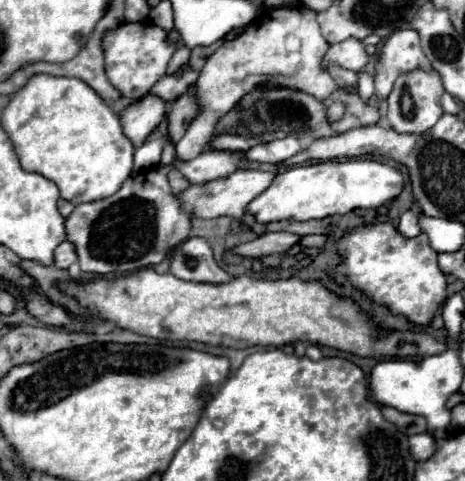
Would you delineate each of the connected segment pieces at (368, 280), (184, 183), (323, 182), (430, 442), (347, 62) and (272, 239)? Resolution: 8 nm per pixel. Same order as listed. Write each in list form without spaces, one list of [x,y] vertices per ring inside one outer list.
[[[390,223],[366,225],[366,227],[354,229],[346,239],[342,239],[338,243],[338,251],[344,257],[344,261],[334,269],[336,281],[338,283],[346,283],[346,281],[352,283],[354,287],[358,287],[366,295],[370,295],[376,303],[386,305],[392,313],[408,317],[410,323],[428,325],[432,321],[436,309],[446,301],[446,279],[438,267],[436,251],[430,247],[426,233],[420,233],[414,239],[406,239]]]
[[[172,169],[170,173],[168,173],[168,181],[170,181],[170,187],[172,187],[172,191],[178,195],[178,193],[182,193],[184,189],[188,189],[188,185],[190,185],[190,181],[178,171],[178,169]]]
[[[324,161],[308,167],[294,167],[276,175],[272,185],[262,195],[252,199],[244,211],[264,225],[272,221],[324,219],[330,215],[346,215],[358,207],[376,209],[384,203],[390,203],[402,191],[402,183],[402,175],[396,169],[378,161]]]
[[[430,433],[410,435],[410,451],[416,461],[426,461],[436,453],[436,449],[438,449],[438,443]]]
[[[350,37],[348,41],[340,41],[336,45],[330,45],[326,57],[324,57],[324,67],[328,63],[336,63],[344,69],[350,71],[362,71],[370,61],[370,55],[366,53],[366,45],[360,39]]]
[[[268,233],[264,237],[258,237],[254,241],[248,241],[240,247],[232,249],[232,253],[240,255],[240,257],[266,257],[272,253],[286,253],[296,243],[300,243],[300,239],[302,239],[302,235],[298,235],[298,233]]]

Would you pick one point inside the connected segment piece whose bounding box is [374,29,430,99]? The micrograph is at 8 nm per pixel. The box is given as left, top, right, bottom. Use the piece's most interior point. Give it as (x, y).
(402, 52)

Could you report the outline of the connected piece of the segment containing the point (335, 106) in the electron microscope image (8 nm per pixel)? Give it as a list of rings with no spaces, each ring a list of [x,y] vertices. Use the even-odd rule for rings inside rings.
[[[336,101],[336,103],[332,103],[332,105],[328,105],[328,107],[326,107],[326,121],[328,121],[328,123],[340,121],[340,119],[344,117],[344,113],[346,113],[346,105]]]

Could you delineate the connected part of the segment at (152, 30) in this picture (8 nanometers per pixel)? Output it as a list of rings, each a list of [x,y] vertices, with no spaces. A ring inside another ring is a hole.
[[[124,23],[120,25],[116,31],[110,31],[104,37],[104,69],[106,69],[106,77],[108,81],[128,99],[138,101],[144,95],[148,95],[148,91],[152,89],[152,85],[166,75],[166,67],[170,57],[174,55],[176,45],[166,41],[166,31],[152,25],[152,23]]]

